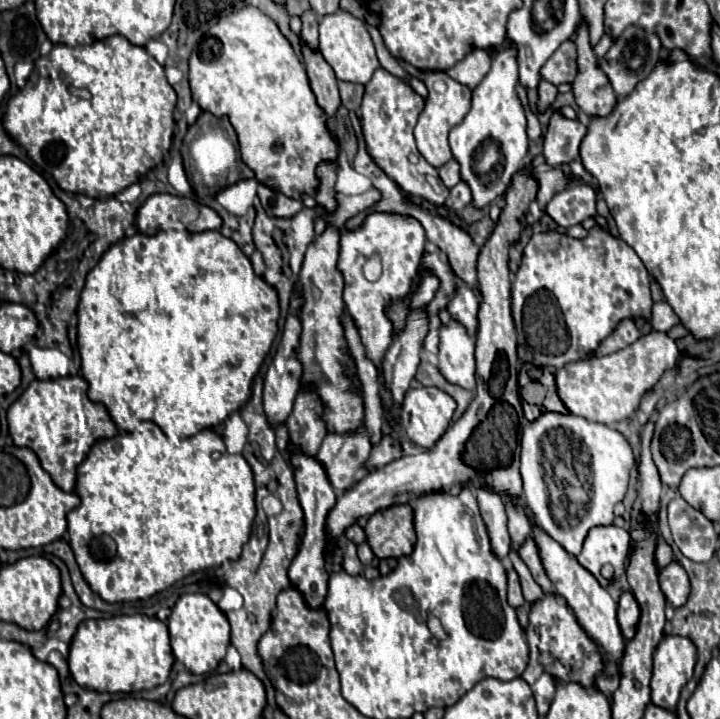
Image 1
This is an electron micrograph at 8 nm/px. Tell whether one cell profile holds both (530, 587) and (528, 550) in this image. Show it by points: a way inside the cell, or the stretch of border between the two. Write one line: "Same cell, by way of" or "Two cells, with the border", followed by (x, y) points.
Two cells, with the border (518, 550), (518, 555), (530, 568), (534, 581), (544, 590), (545, 594)

